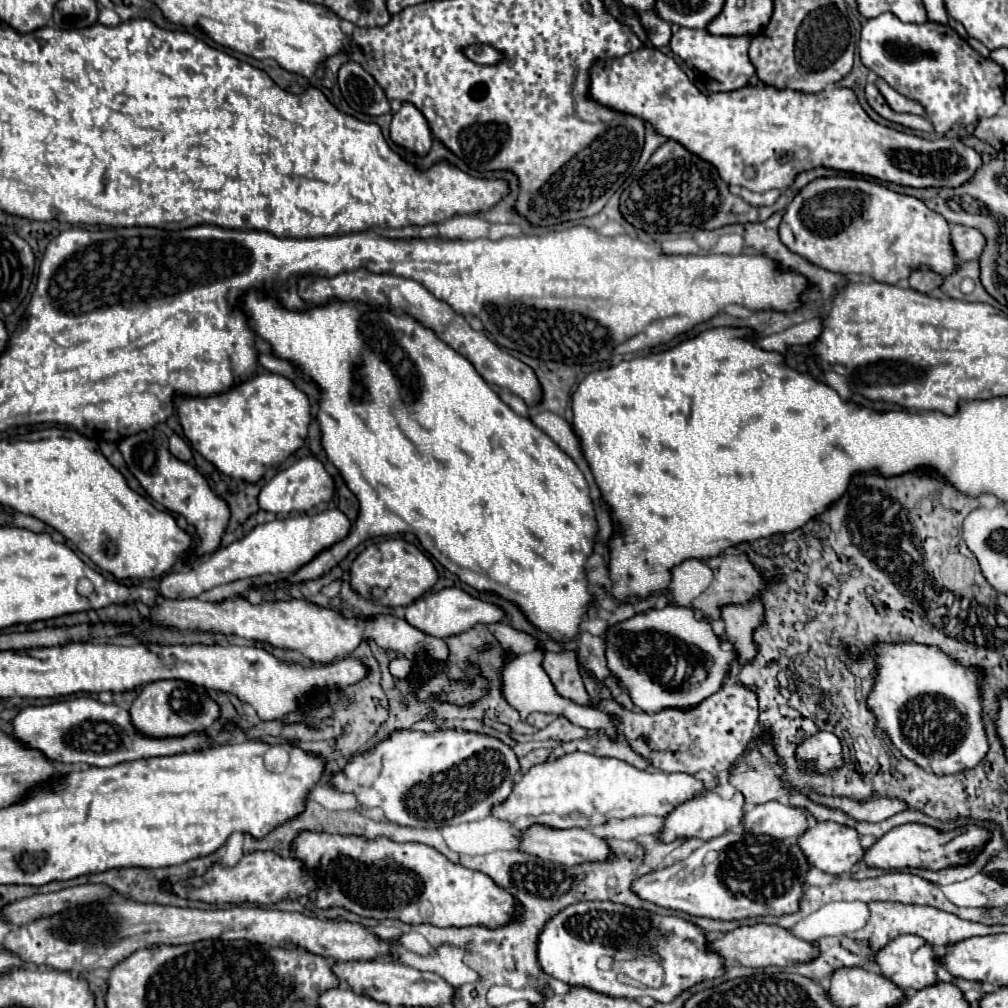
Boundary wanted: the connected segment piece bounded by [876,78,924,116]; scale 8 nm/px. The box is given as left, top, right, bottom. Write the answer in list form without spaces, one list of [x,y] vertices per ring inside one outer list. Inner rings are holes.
[[[884,78],[876,80],[876,86],[880,90],[880,94],[886,98],[888,106],[894,112],[908,112],[908,114],[918,114],[924,116],[924,108],[918,102],[912,102],[910,98],[904,98],[900,92],[896,92],[892,86],[888,86],[888,82],[884,82]]]

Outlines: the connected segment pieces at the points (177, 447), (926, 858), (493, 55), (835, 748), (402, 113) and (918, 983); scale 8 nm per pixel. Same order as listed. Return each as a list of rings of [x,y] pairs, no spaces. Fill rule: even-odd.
[[[174,434],[174,436],[170,438],[170,452],[172,452],[176,458],[184,460],[184,462],[190,462],[190,460],[192,460],[192,452],[190,452],[188,444],[186,444],[178,434]]]
[[[902,824],[892,828],[886,836],[882,836],[872,848],[868,848],[864,860],[868,866],[876,866],[882,870],[900,870],[900,868],[924,868],[924,870],[944,870],[952,866],[970,864],[990,842],[990,832],[982,826],[970,824],[958,830],[938,830],[928,824]]]
[[[478,44],[478,46],[468,46],[464,50],[464,54],[476,62],[476,64],[486,64],[486,66],[492,66],[492,64],[498,64],[502,62],[502,52],[492,48],[492,46],[486,46],[486,44]]]
[[[820,732],[798,746],[798,758],[804,762],[814,762],[818,772],[828,772],[842,766],[840,742],[830,732]]]
[[[402,102],[402,108],[392,116],[390,138],[394,144],[424,156],[432,146],[432,130],[424,114],[410,102]]]
[[[906,934],[892,940],[878,950],[876,964],[882,974],[902,990],[922,990],[938,982],[936,968],[940,966],[940,960],[932,944],[920,936]]]

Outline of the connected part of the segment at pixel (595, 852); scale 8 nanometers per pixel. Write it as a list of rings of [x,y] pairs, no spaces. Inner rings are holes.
[[[532,824],[526,830],[522,830],[518,834],[518,850],[544,858],[548,862],[558,862],[558,864],[566,864],[566,866],[574,866],[574,864],[582,864],[582,862],[594,862],[600,858],[608,858],[610,848],[606,844],[604,838],[598,838],[582,828],[566,828],[566,830],[558,830],[558,828],[550,828],[550,826],[542,826],[542,824]]]

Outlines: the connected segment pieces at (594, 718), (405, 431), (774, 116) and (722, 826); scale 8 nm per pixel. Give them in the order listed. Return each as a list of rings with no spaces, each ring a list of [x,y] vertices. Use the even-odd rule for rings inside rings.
[[[530,642],[526,644],[526,648],[522,652],[518,652],[518,656],[510,662],[506,662],[502,666],[502,696],[504,700],[518,710],[518,714],[522,716],[522,720],[532,714],[532,712],[544,712],[544,714],[556,714],[556,716],[564,716],[568,718],[570,722],[582,726],[582,728],[590,728],[590,730],[606,730],[606,734],[610,738],[616,736],[616,724],[614,720],[596,710],[596,708],[590,708],[590,706],[580,706],[568,698],[562,698],[556,688],[552,686],[548,674],[542,670],[542,652],[536,648],[536,642]]]
[[[250,290],[244,294],[244,312],[248,314],[250,326],[254,332],[264,338],[266,342],[272,344],[272,350],[276,356],[290,360],[298,366],[298,370],[306,376],[310,376],[314,382],[322,386],[320,394],[320,410],[318,410],[318,424],[322,430],[322,446],[328,454],[328,460],[342,472],[348,488],[358,496],[360,500],[360,514],[354,524],[354,530],[350,532],[348,538],[342,542],[334,544],[332,548],[322,550],[312,562],[302,566],[296,574],[290,576],[292,582],[308,582],[316,580],[322,574],[330,572],[352,548],[356,548],[360,542],[372,536],[382,536],[382,534],[396,534],[396,532],[412,532],[418,536],[422,542],[424,550],[428,550],[446,570],[456,574],[464,584],[472,586],[474,590],[490,592],[490,594],[500,594],[504,600],[510,600],[518,606],[518,610],[526,616],[530,624],[534,624],[538,630],[544,634],[552,636],[556,642],[570,642],[580,634],[580,622],[584,614],[590,608],[590,602],[594,596],[588,590],[588,576],[584,574],[586,560],[592,556],[594,546],[596,546],[596,536],[598,536],[598,522],[596,522],[596,512],[594,512],[594,502],[590,498],[590,486],[576,466],[572,458],[568,458],[552,438],[548,438],[540,428],[536,428],[528,418],[518,416],[512,412],[510,406],[506,406],[498,394],[484,382],[484,378],[474,370],[474,366],[460,356],[456,350],[446,346],[432,330],[424,328],[410,316],[394,316],[386,310],[368,306],[368,304],[358,304],[358,302],[338,302],[332,300],[326,306],[316,306],[306,312],[292,312],[280,306],[274,298]]]
[[[640,48],[622,58],[597,60],[590,74],[590,94],[596,102],[644,118],[658,130],[658,134],[684,142],[688,150],[700,154],[706,162],[712,162],[712,166],[720,170],[724,182],[744,186],[752,192],[766,192],[772,188],[784,190],[794,182],[796,174],[816,166],[872,176],[882,182],[912,188],[958,188],[966,184],[982,166],[982,156],[964,146],[958,138],[944,136],[938,140],[924,140],[874,122],[850,88],[826,88],[822,92],[806,94],[790,88],[778,90],[774,86],[758,84],[708,96],[702,94],[680,70],[680,66],[658,48]]]
[[[699,772],[697,776],[700,779],[703,779],[704,787],[706,788],[704,798],[694,798],[692,802],[684,802],[684,804],[676,806],[674,812],[668,814],[666,824],[664,824],[664,830],[660,832],[660,836],[662,836],[664,842],[672,842],[672,840],[676,840],[676,838],[684,838],[684,836],[696,836],[696,838],[700,838],[700,840],[710,840],[710,838],[716,838],[716,836],[726,834],[726,832],[730,832],[730,830],[734,830],[734,828],[740,826],[740,822],[742,822],[742,818],[744,818],[744,796],[742,796],[742,794],[740,794],[740,792],[730,783],[727,783],[726,790],[720,787],[720,784],[715,782],[712,774]]]

